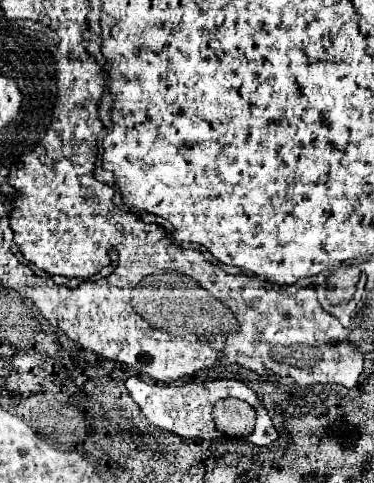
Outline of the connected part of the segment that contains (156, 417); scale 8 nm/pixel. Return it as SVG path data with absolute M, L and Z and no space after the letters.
M127 379L125 389L129 391L133 401L139 405L139 409L153 425L183 437L212 441L215 437L219 439L221 435L225 435L223 431L217 429L217 423L213 419L213 407L217 401L227 397L237 397L241 401L247 401L257 413L255 431L247 437L249 443L271 445L279 437L277 429L273 427L272 420L269 419L267 409L261 405L257 395L245 383L237 379L217 379L209 383L185 383L185 385L163 385L163 383L145 383L141 379Z

